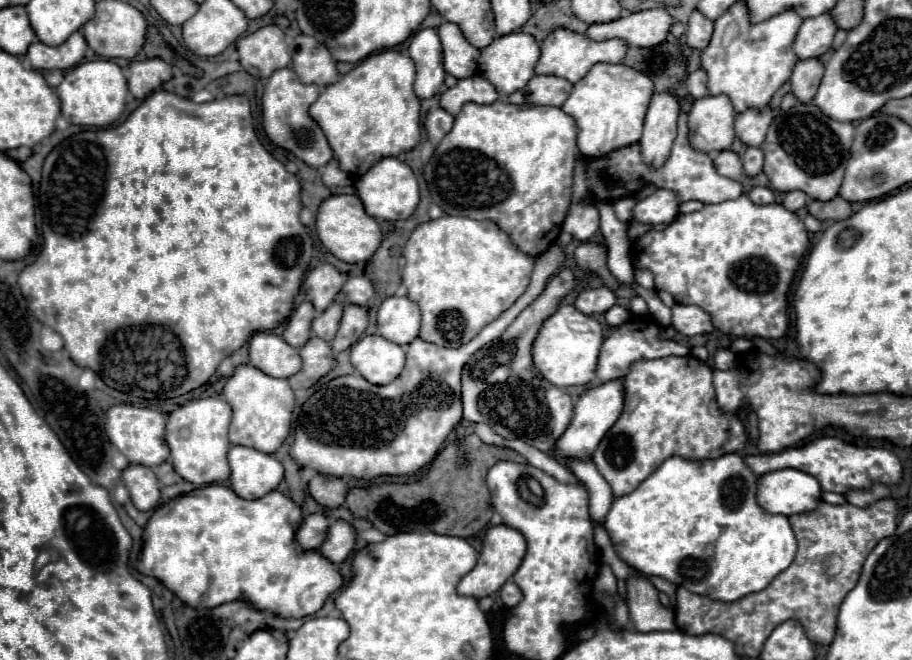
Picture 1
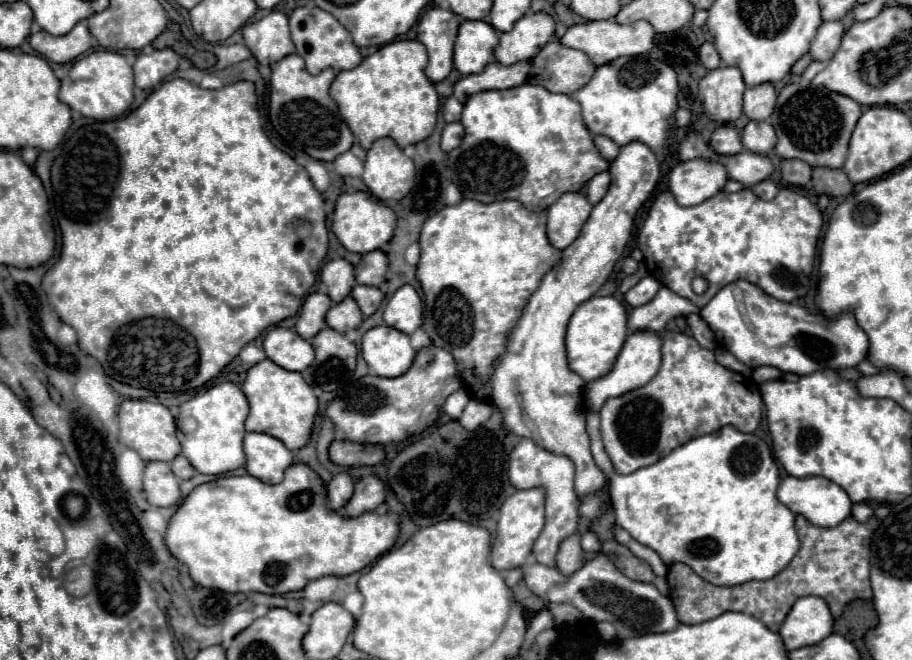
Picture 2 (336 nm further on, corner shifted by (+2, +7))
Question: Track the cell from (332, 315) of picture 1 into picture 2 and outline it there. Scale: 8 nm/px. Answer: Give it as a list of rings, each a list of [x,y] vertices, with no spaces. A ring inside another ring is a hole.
[[[352,296],[344,298],[340,304],[334,304],[326,314],[326,324],[330,328],[334,328],[336,332],[354,330],[362,324],[362,320],[364,320],[364,316],[362,316],[356,300],[352,300]]]

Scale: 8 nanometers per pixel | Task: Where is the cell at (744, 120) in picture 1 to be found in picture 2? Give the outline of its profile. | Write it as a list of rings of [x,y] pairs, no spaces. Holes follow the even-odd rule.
[[[770,82],[746,88],[744,92],[744,114],[750,120],[768,120],[776,106],[776,90]]]

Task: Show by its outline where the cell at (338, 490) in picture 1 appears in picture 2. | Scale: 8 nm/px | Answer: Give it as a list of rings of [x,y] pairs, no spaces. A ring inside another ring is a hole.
[[[334,440],[330,446],[330,460],[340,466],[366,466],[378,464],[386,458],[384,446],[356,444],[348,440]]]

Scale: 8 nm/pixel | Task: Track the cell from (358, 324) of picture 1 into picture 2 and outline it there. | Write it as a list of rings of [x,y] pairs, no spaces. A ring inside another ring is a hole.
[[[356,284],[352,288],[352,298],[358,302],[360,310],[364,316],[370,316],[378,310],[378,306],[382,304],[384,300],[384,294],[380,288],[374,288],[374,286],[362,286],[362,284]]]

